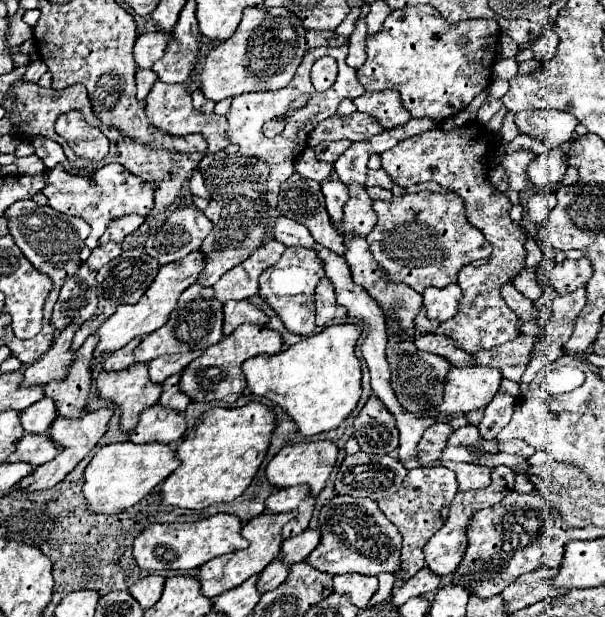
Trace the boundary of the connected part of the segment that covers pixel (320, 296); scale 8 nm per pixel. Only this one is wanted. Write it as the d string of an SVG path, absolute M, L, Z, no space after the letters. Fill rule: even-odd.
M322 276L316 286L316 324L320 328L324 328L344 316L346 316L346 310L344 310L344 306L336 304L332 282L326 276Z

